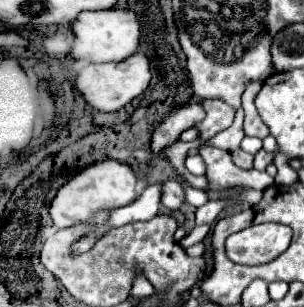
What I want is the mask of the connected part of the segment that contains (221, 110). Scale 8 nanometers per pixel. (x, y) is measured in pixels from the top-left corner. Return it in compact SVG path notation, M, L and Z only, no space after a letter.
M204 100L202 102L204 110L206 110L206 118L200 126L196 126L200 130L200 138L202 140L208 140L212 138L214 134L218 134L218 130L224 130L228 128L232 122L234 122L234 112L232 106L228 106L226 102L220 102L220 100Z

